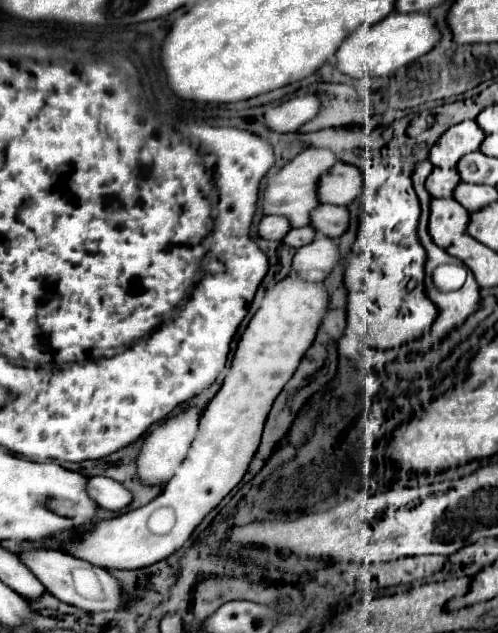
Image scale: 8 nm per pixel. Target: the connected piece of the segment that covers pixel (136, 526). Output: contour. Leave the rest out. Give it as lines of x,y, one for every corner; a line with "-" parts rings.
294,274
280,280
264,296
260,310
244,330
230,372
202,414
188,456
176,476
164,486
164,492
138,510
94,524
92,530
68,546
68,552
102,568
136,570
152,566
180,550
196,526
242,480
258,450
268,410
314,342
328,302
330,292
324,282
308,282
294,278

